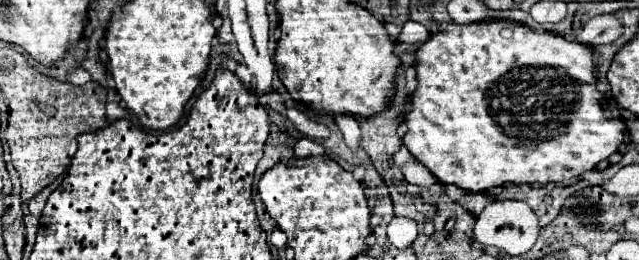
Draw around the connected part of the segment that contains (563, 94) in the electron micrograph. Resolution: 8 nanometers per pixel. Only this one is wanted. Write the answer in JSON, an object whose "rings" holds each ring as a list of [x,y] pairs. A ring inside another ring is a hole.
{"rings":[[[505,19],[497,21],[481,21],[481,23],[469,23],[469,25],[457,25],[449,23],[447,31],[433,33],[415,53],[415,71],[417,71],[417,89],[411,95],[411,111],[405,113],[405,125],[407,133],[403,135],[405,147],[415,155],[419,163],[423,163],[439,183],[453,183],[465,191],[481,193],[491,187],[501,187],[507,183],[515,185],[535,185],[543,187],[545,183],[563,183],[571,177],[577,177],[589,169],[593,169],[599,161],[607,159],[611,153],[617,151],[619,143],[623,143],[623,123],[621,119],[615,119],[605,115],[601,107],[603,95],[595,89],[595,73],[593,73],[593,51],[591,47],[585,47],[577,41],[569,41],[561,35],[549,33],[549,31],[533,31],[519,23],[509,23]]]}

